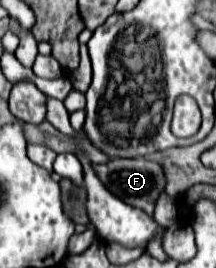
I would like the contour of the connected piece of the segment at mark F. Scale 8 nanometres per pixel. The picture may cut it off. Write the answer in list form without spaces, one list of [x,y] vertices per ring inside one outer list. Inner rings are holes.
[[[114,159],[102,165],[94,165],[98,177],[102,179],[102,183],[124,203],[142,209],[144,213],[148,213],[150,217],[154,215],[154,207],[158,197],[166,191],[166,175],[164,169],[148,159]]]

